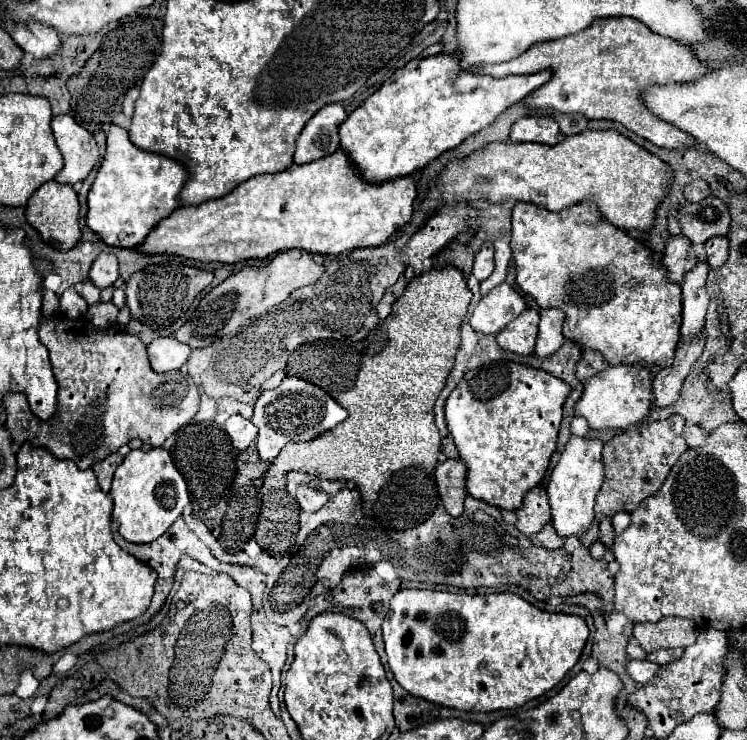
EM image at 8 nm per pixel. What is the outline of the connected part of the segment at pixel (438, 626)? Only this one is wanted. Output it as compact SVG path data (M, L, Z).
M400 590L382 622L382 634L388 654L388 666L396 682L410 692L438 706L492 712L502 708L518 708L554 688L566 672L578 662L588 638L584 618L572 614L546 612L516 594L470 596L460 592L432 590Z

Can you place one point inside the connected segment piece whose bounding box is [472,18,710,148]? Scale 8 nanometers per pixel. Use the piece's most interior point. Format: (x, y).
(600, 73)

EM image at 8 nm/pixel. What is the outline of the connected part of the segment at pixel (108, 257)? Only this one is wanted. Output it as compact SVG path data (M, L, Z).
M102 252L96 256L92 268L90 268L90 276L88 276L98 288L106 288L110 284L116 282L118 278L118 258L114 254Z

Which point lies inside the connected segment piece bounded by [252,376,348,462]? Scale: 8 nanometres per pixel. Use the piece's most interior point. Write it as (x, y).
(297, 411)

